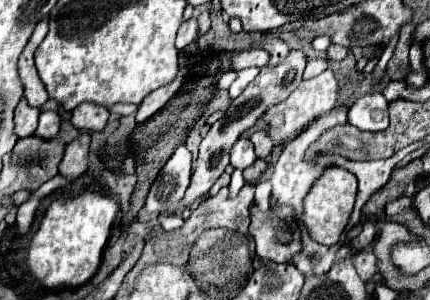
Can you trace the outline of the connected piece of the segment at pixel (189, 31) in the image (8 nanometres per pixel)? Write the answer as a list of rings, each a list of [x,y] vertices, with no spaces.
[[[192,17],[188,21],[184,21],[178,29],[178,37],[176,37],[176,47],[184,49],[190,43],[194,43],[198,39],[198,21]]]

